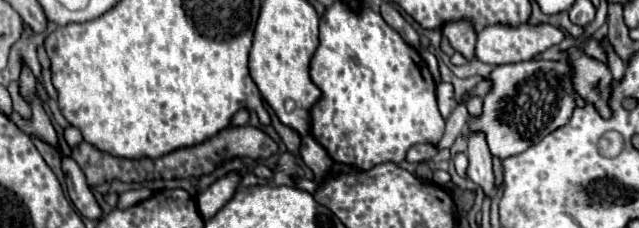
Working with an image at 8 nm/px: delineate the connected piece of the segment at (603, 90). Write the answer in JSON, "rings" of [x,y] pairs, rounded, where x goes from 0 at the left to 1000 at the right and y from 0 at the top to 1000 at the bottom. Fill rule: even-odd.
{"rings":[[[895,215],[892,241],[892,276],[898,294],[898,382],[901,408],[923,461],[930,461],[930,478],[939,496],[939,513],[955,522],[958,513],[958,478],[951,461],[951,425],[958,417],[958,320],[955,303],[920,250],[911,241],[908,224]]]}

